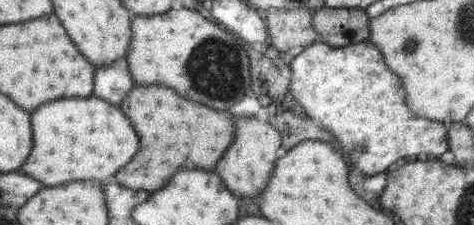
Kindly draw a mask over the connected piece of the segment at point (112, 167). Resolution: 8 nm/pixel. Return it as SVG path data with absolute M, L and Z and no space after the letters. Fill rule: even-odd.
M94 96L46 102L32 114L32 156L20 168L44 186L72 180L104 180L130 162L138 149L138 137L128 118L112 104Z

